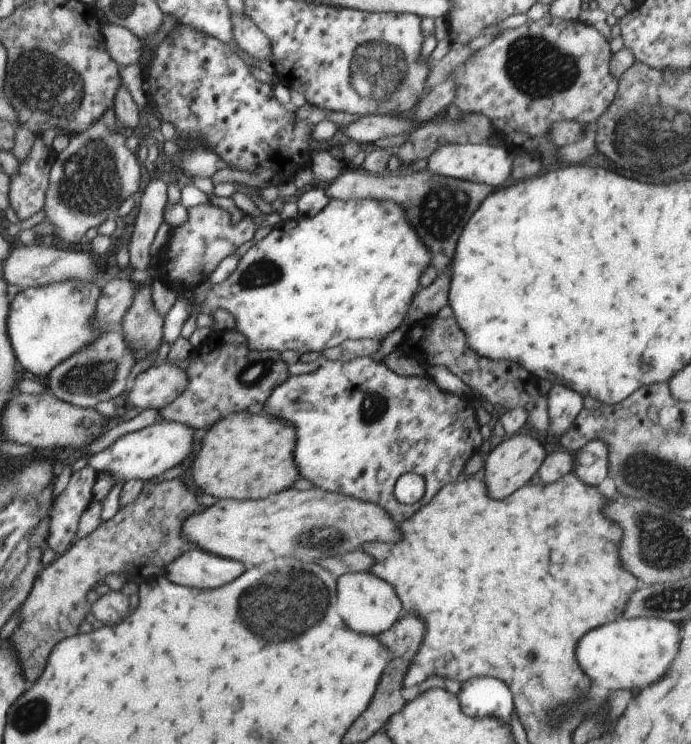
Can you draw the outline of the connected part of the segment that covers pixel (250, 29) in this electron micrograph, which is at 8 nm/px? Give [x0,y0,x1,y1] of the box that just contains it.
[231,14,270,59]

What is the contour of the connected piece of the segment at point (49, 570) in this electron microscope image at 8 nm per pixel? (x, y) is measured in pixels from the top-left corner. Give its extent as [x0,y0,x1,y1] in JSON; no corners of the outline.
[8,478,206,684]

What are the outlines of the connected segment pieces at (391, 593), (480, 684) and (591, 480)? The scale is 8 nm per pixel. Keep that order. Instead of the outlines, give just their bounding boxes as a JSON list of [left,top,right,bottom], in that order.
[[337,572,403,636],[456,678,515,727],[573,439,609,487]]

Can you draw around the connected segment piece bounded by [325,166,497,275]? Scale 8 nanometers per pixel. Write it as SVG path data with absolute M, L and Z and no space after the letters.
M346 166L342 174L330 182L325 193L329 199L340 200L394 200L398 206L404 207L408 214L410 226L416 230L418 238L428 246L432 252L431 265L439 274L444 274L454 252L456 240L466 226L466 220L472 216L474 210L480 208L487 196L494 194L496 188L487 184L476 184L466 180L445 177L434 174L428 168L415 172L407 169L400 176L398 174L384 174L378 176L364 170Z

